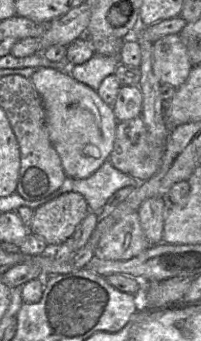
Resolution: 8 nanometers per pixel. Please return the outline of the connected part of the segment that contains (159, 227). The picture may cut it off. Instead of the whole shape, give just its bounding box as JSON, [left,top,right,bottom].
[137,198,168,244]

